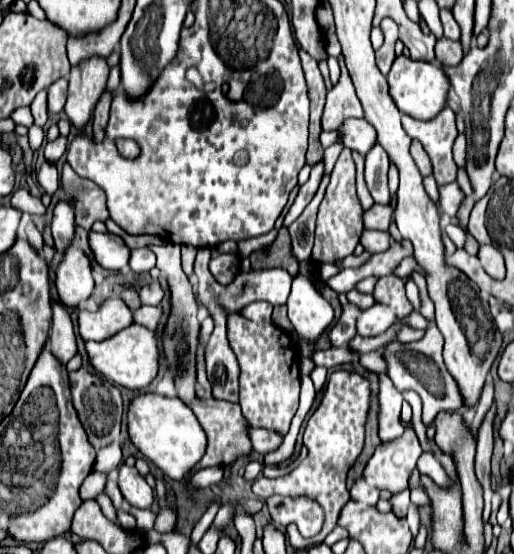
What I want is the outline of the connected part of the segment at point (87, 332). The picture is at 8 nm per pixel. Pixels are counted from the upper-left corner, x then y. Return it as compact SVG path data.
M106 299L94 313L80 311L78 327L84 341L104 341L134 323L134 311L120 299Z

